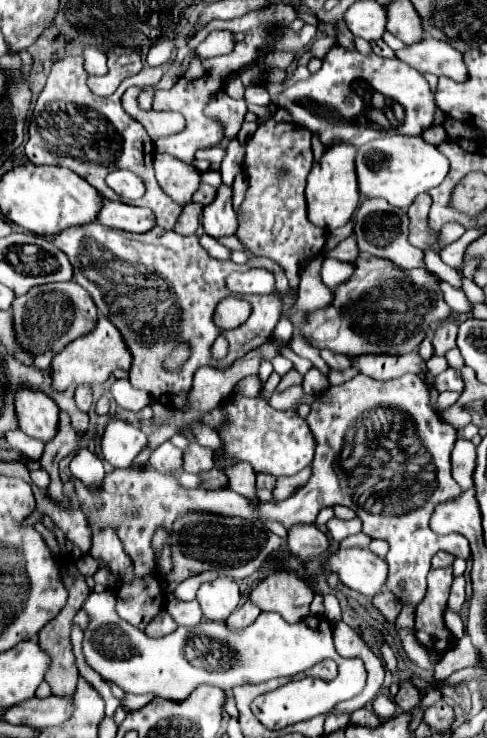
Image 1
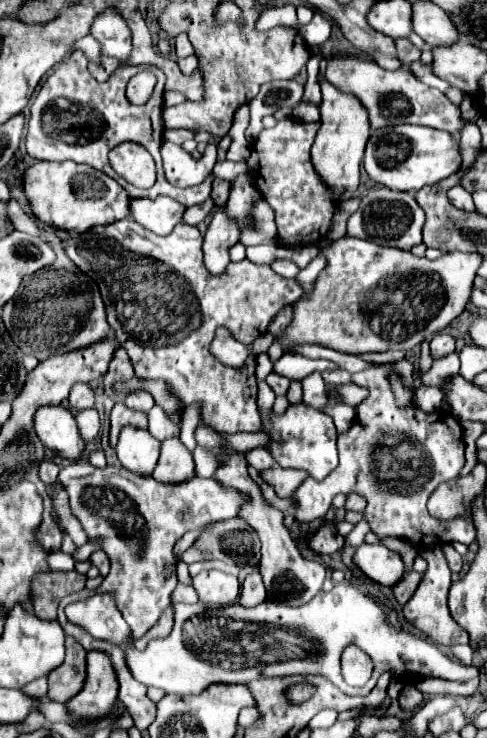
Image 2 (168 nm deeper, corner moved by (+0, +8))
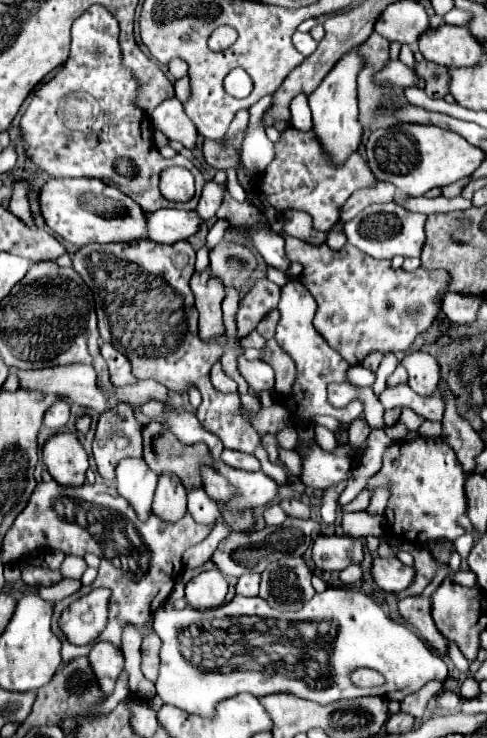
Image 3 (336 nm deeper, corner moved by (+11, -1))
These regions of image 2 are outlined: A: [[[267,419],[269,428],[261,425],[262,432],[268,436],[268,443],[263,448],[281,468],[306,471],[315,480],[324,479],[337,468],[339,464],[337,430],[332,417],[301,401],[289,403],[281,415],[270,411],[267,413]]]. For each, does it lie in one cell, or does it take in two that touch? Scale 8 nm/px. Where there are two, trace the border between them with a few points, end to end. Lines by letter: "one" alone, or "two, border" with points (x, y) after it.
A: one

